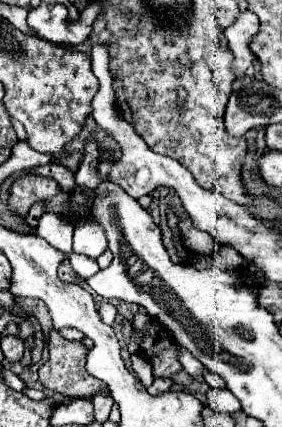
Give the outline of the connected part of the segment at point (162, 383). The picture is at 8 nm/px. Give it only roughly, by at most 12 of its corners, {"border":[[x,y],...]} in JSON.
{"border":[[155,377],[147,387],[151,395],[169,391],[173,381],[169,377]]}

